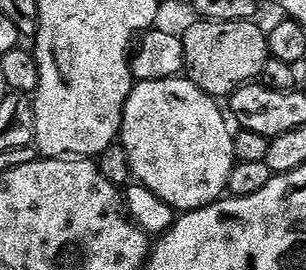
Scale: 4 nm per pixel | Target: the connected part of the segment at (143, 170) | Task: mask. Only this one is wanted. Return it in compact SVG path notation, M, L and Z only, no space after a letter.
M187 77L143 81L125 102L119 143L125 146L129 167L140 186L163 197L178 212L198 211L226 194L235 162L234 132L229 131L228 122L222 104Z

